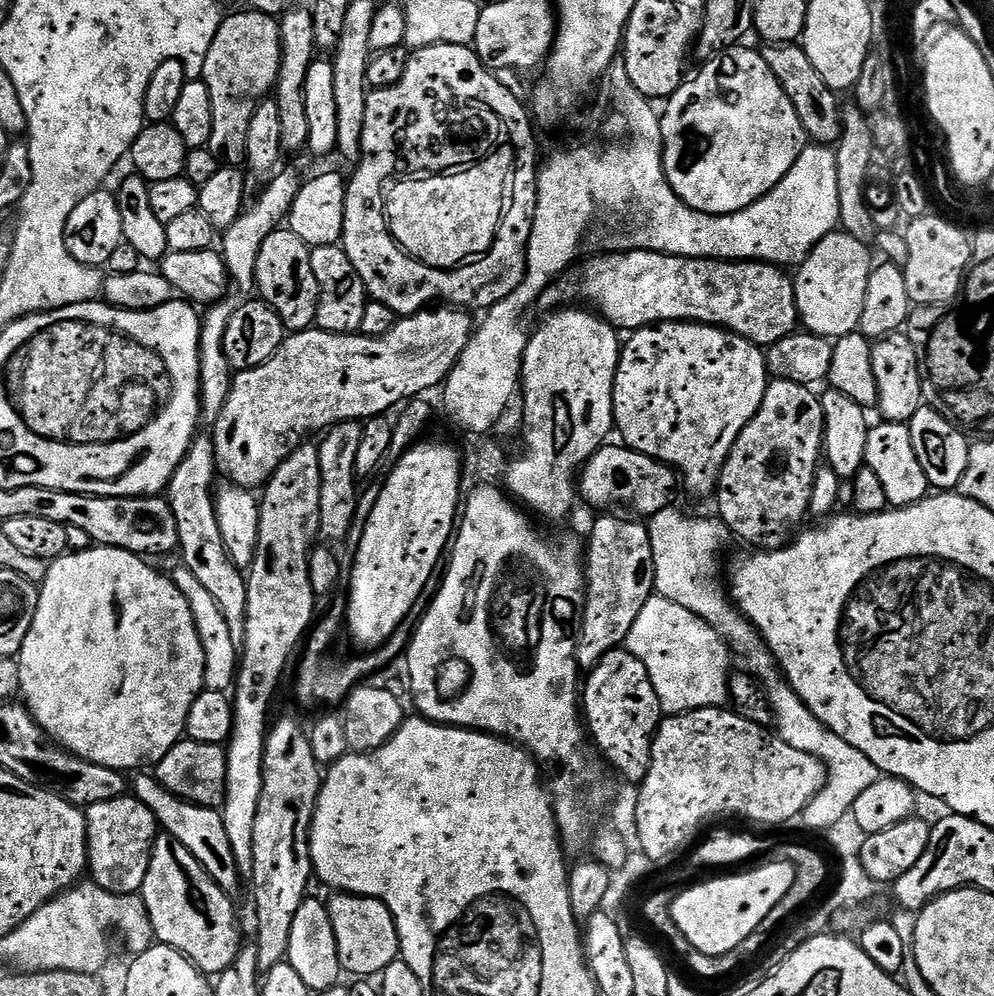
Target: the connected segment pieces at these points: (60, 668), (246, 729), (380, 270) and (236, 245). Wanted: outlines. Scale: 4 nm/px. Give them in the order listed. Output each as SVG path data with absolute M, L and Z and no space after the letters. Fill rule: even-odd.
M91 546L84 551L69 551L57 560L48 564L48 573L43 584L39 585L36 598L36 613L30 630L22 642L18 653L18 678L20 679L19 695L28 713L35 718L36 724L47 736L67 752L78 758L94 762L98 766L125 766L124 764L148 764L162 759L172 747L185 735L185 722L190 706L198 694L205 691L204 686L204 651L190 614L190 606L174 586L171 575L151 568L143 555L127 552L121 548Z
M311 443L295 448L263 485L259 497L258 546L252 566L246 572L246 626L231 697L232 732L226 741L224 803L219 809L242 878L251 877L254 870L254 818L262 798L264 742L270 727L268 711L284 676L284 667L292 651L301 647L317 611L318 597L308 577L308 558L311 540L317 539L320 531L320 467L318 447Z
M435 44L415 49L408 57L406 70L399 82L389 88L373 88L366 98L366 122L362 122L358 157L350 162L350 168L356 173L352 180L350 176L346 184L342 247L350 262L354 262L354 270L358 270L365 293L371 299L390 306L397 317L412 316L437 302L465 310L493 308L502 302L502 298L518 290L526 274L526 250L530 242L530 230L533 229L534 210L537 209L537 129L525 101L523 104L496 76L499 75L489 71L469 45ZM500 152L508 152L510 157L508 168L504 168L503 192L510 196L514 190L514 205L512 202L505 205L503 221L499 224L494 242L483 254L458 268L431 268L408 255L399 244L390 242L388 218L385 209L381 207L386 200L384 192L421 184L422 177L443 179L468 176L468 172L484 168L492 156L500 156Z
M288 168L277 171L263 185L260 197L249 203L229 228L223 229L224 248L222 255L228 267L228 278L233 289L240 292L251 293L256 283L256 263L258 262L258 250L262 250L262 242L270 233L277 231L278 226L285 223L289 210L292 208L294 198L300 193L302 176L294 169Z

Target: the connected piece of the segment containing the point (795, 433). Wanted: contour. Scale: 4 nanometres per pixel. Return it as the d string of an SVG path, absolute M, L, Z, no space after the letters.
M773 379L762 398L758 414L754 414L754 418L734 442L728 461L720 472L720 483L714 493L716 504L720 507L719 519L723 520L737 541L745 540L753 544L753 549L783 548L809 515L811 490L816 470L822 464L824 446L824 411L820 405L820 396L812 392L811 387Z

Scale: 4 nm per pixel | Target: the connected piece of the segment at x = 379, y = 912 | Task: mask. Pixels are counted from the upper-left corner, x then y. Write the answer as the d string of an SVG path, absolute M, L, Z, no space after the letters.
M341 892L327 897L330 926L338 944L340 967L345 973L353 972L356 978L376 978L400 956L400 939L394 918L381 900L369 896L353 896Z

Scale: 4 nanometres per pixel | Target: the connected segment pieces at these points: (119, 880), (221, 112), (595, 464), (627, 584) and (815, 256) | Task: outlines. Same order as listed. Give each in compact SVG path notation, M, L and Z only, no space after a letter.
M131 794L110 802L92 804L84 812L88 827L88 867L91 883L119 896L139 893L146 882L146 870L152 857L152 843L158 835L154 814Z
M247 10L225 15L218 34L206 54L204 85L210 90L212 129L207 148L224 166L236 166L244 160L246 130L254 110L275 89L280 69L280 25L277 17Z
M605 443L580 469L579 499L600 508L596 510L616 510L619 504L632 504L634 511L641 512L636 514L644 518L658 514L658 510L663 508L673 507L676 487L679 489L682 484L676 469L671 464L664 464L633 448L612 443Z
M600 514L592 524L592 533L586 540L586 591L580 626L576 638L576 663L581 669L590 670L606 653L621 647L630 634L642 606L654 595L654 550L650 550L650 534L647 523L623 520L620 514Z
M837 230L822 238L822 242L818 242L818 246L814 246L812 253L795 269L799 323L809 333L839 338L859 329L862 306L866 306L866 282L870 282L874 267L868 248L865 241L854 238L849 232Z

